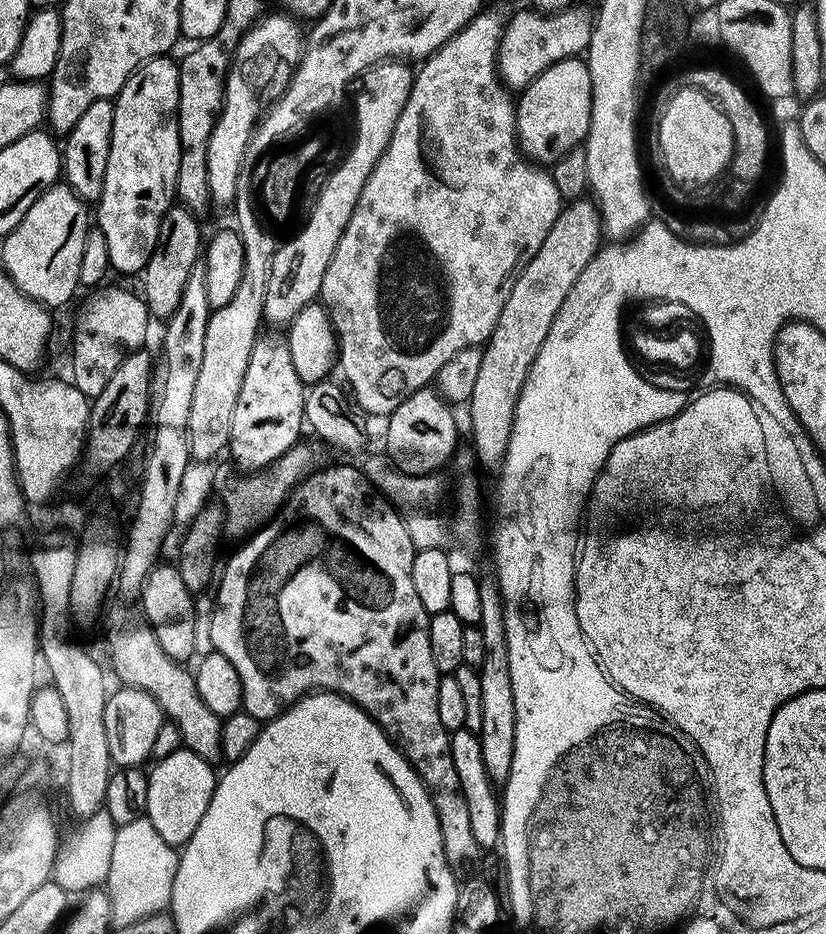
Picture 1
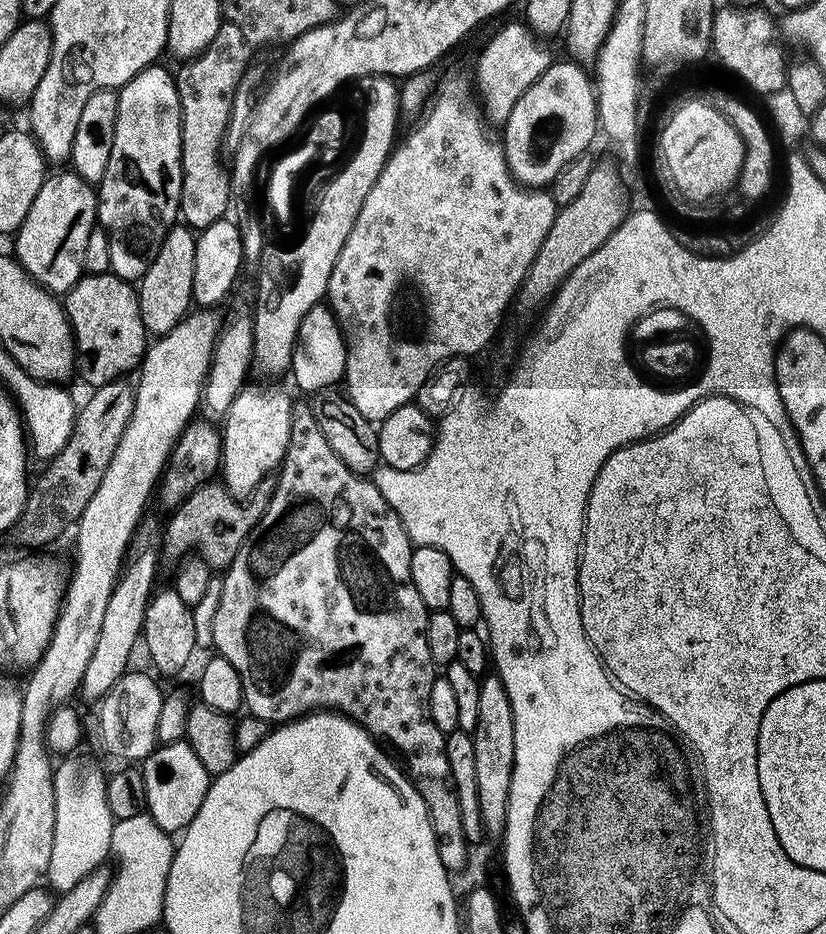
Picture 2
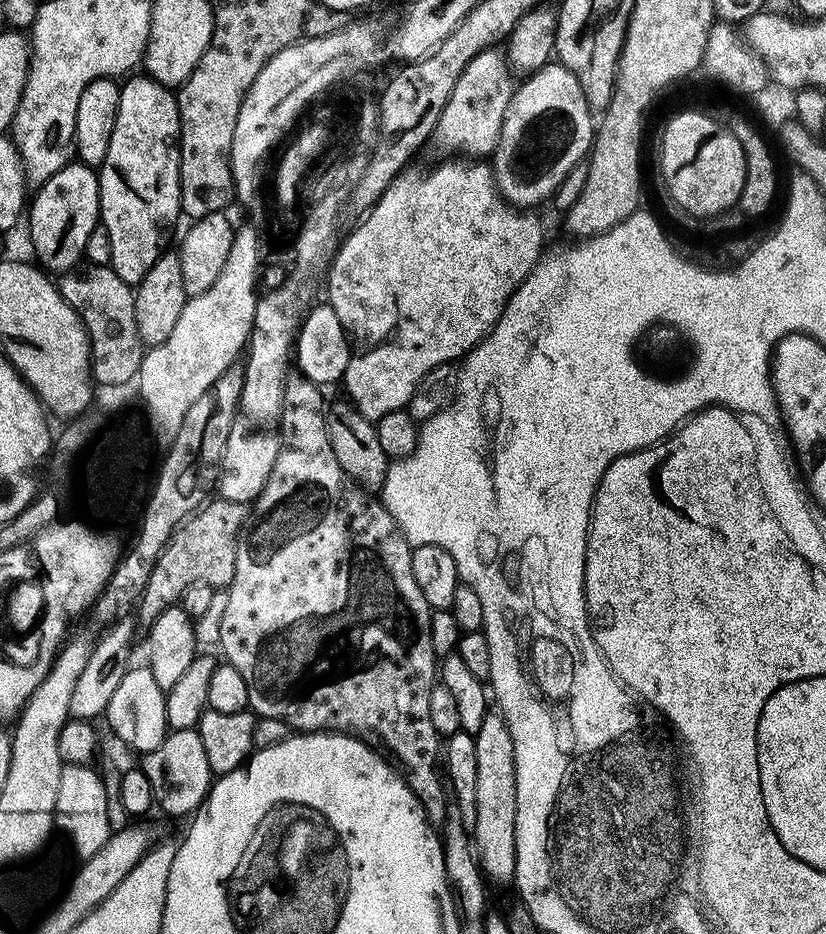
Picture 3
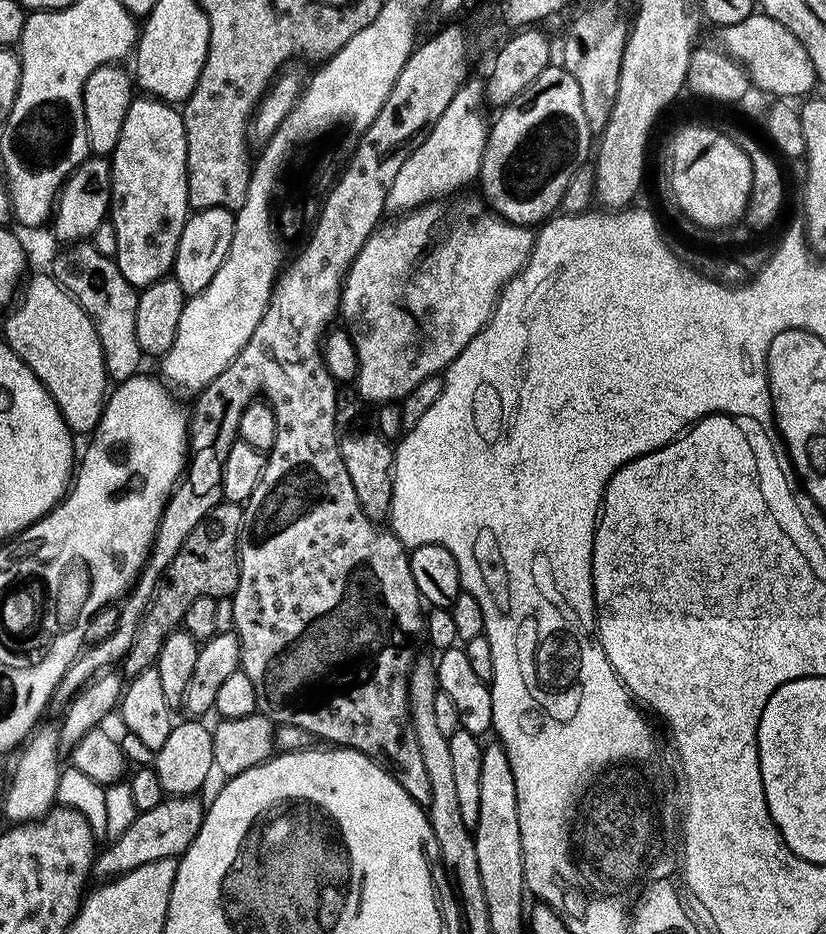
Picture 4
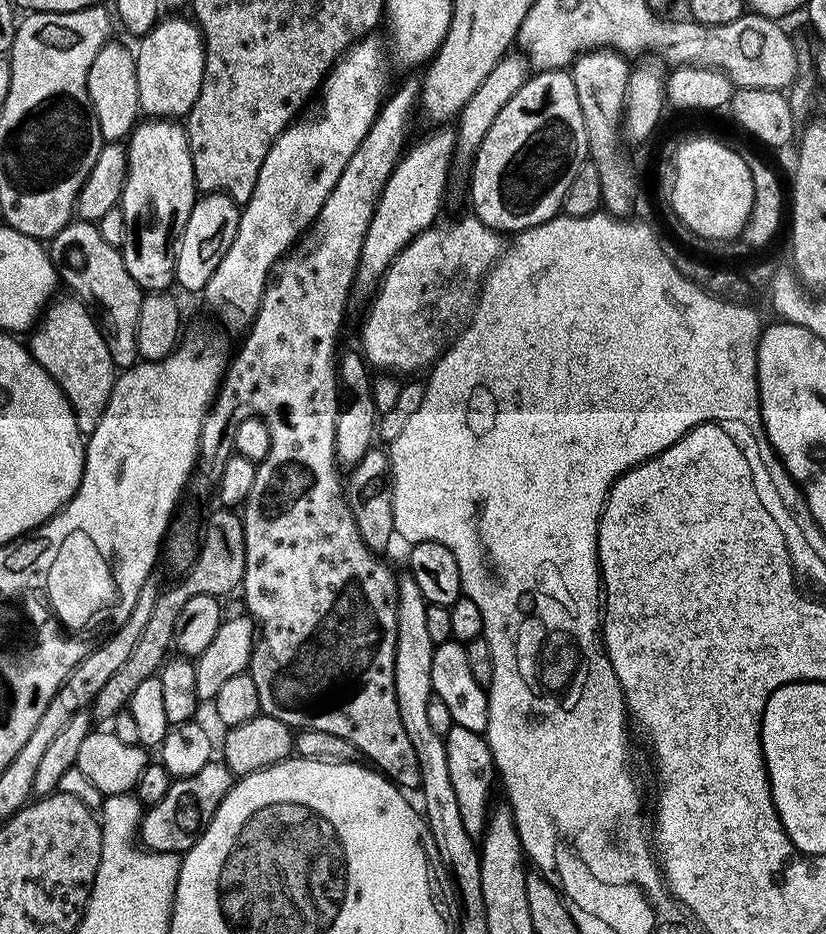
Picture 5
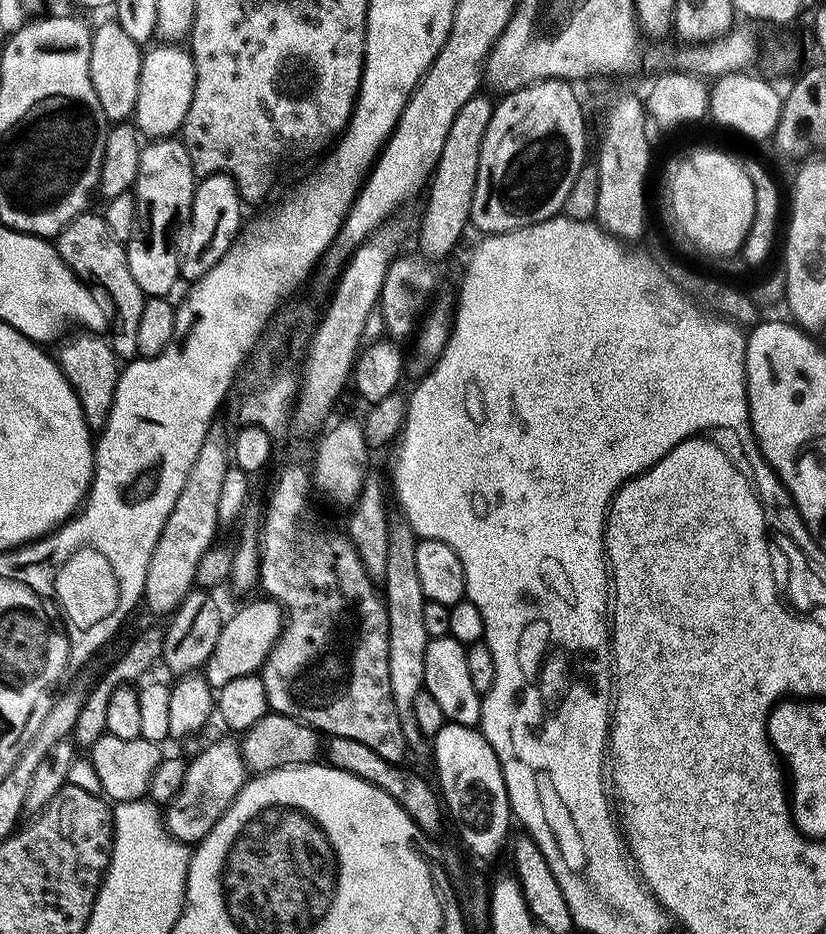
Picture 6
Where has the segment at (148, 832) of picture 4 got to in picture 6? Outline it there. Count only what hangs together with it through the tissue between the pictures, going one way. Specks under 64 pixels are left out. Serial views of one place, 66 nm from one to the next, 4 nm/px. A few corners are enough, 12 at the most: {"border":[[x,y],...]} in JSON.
{"border":[[216,740],[187,761],[164,812],[175,840],[199,844],[250,773],[239,743]]}

